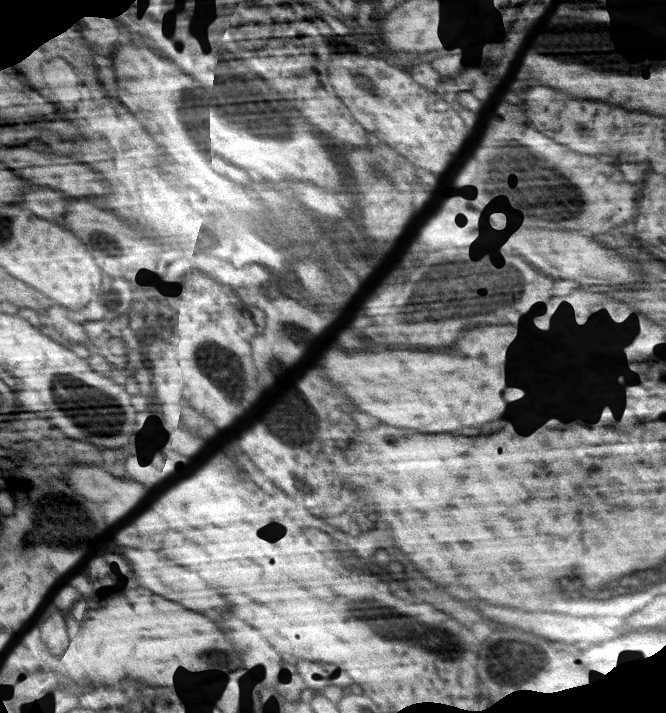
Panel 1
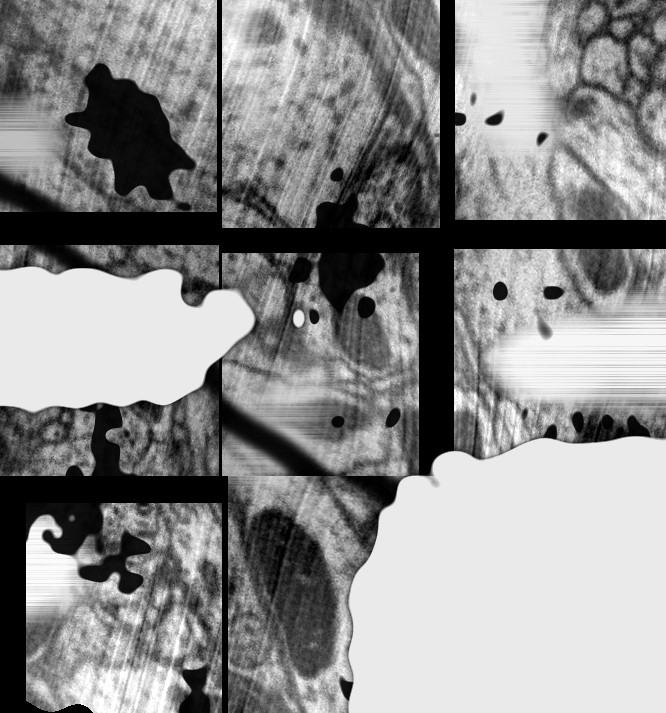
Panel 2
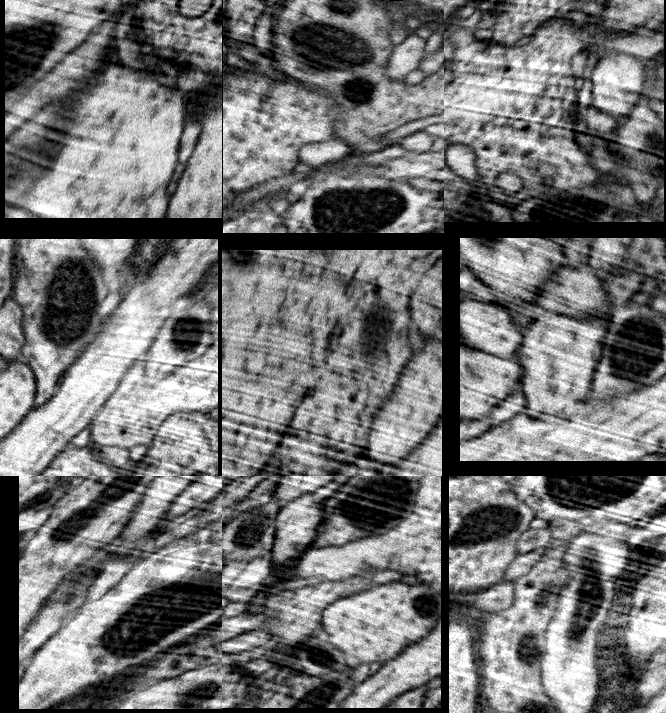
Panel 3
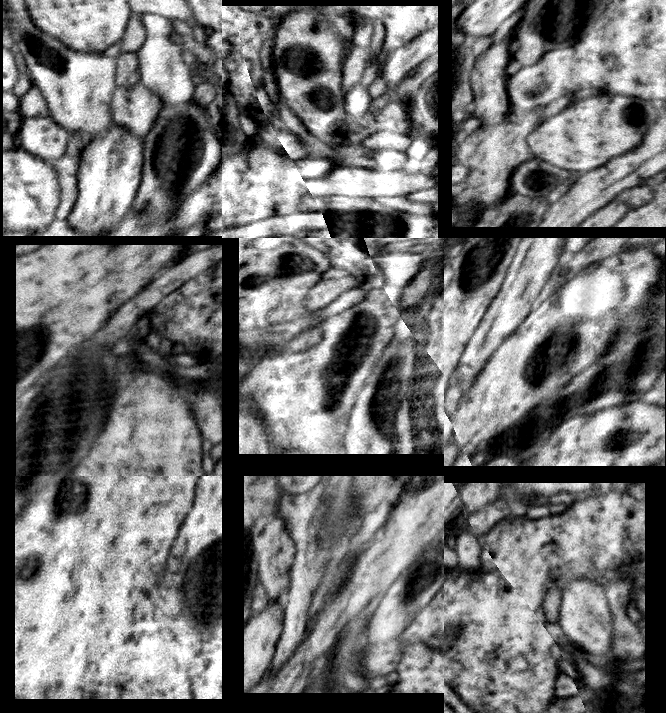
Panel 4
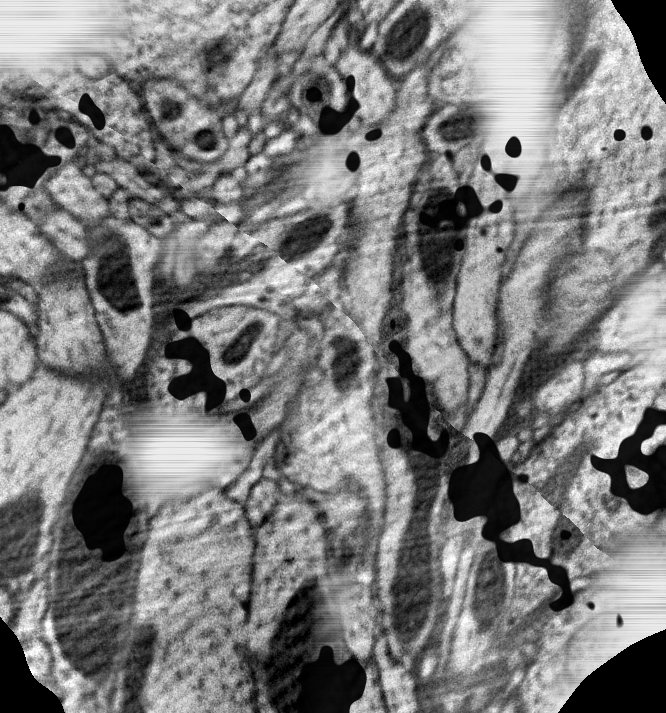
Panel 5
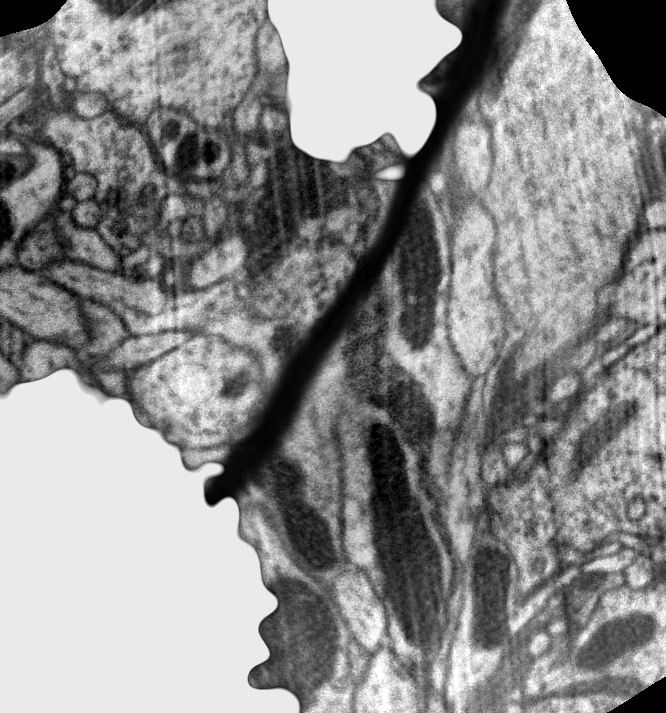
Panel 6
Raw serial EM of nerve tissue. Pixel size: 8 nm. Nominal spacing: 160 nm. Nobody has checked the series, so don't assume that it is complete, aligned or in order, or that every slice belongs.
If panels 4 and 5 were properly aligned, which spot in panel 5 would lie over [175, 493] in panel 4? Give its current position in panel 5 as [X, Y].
[234, 578]

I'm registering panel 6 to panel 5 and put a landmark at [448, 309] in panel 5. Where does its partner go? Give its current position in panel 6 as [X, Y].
[434, 299]

